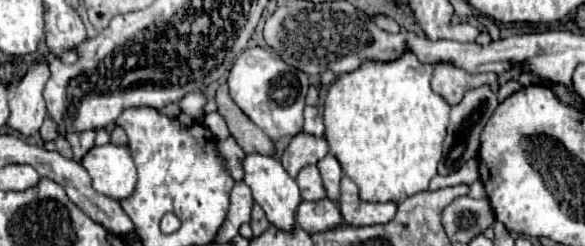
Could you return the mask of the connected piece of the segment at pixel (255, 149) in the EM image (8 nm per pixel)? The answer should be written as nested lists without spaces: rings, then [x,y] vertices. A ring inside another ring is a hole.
[[[226,85],[218,87],[218,91],[216,91],[216,105],[218,105],[218,113],[228,123],[230,135],[244,149],[244,153],[262,153],[262,155],[272,155],[274,153],[274,143],[266,137],[266,133],[260,127],[256,127],[238,109],[238,105],[230,99]],[[250,143],[252,143],[252,149],[250,149]]]

